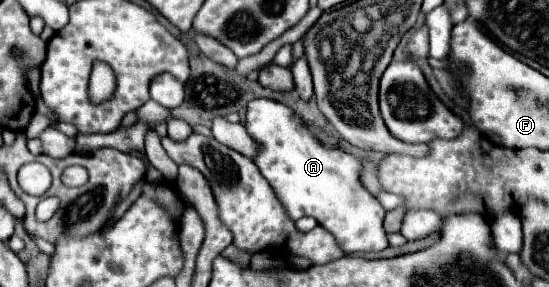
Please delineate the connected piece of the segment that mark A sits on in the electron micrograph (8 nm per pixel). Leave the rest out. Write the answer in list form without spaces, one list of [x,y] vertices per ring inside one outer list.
[[[252,99],[248,103],[246,129],[260,143],[260,149],[258,149],[254,163],[258,165],[260,173],[268,179],[270,187],[276,193],[276,199],[282,203],[286,215],[292,221],[298,221],[300,217],[306,217],[306,215],[314,217],[318,221],[318,225],[322,225],[326,231],[330,231],[334,235],[336,243],[340,245],[340,249],[344,253],[382,251],[390,245],[386,231],[382,229],[382,219],[384,219],[386,211],[362,187],[362,183],[358,179],[358,171],[362,165],[360,159],[356,159],[354,155],[348,155],[340,149],[328,149],[322,143],[318,143],[312,137],[312,133],[306,129],[306,125],[302,123],[302,119],[290,107],[286,107],[278,101],[272,101],[272,99]]]

